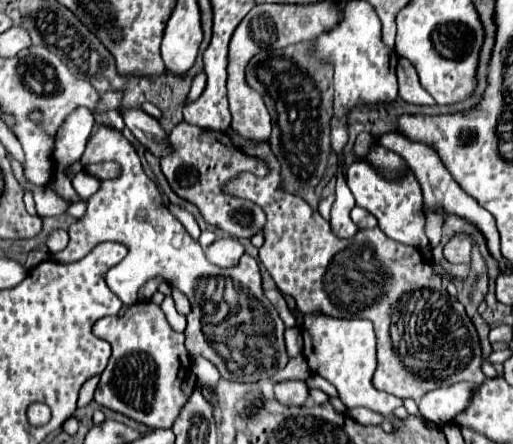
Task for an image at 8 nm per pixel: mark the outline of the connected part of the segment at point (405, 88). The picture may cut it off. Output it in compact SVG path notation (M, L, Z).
M399 57L399 65L397 65L397 81L399 81L399 97L409 101L409 103L417 103L417 105L433 105L433 97L421 87L415 67L405 61L403 57Z

